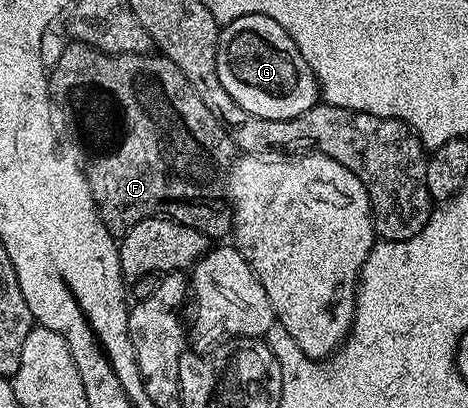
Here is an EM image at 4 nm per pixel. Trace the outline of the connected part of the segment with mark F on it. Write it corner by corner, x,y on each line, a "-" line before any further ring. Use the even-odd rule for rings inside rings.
71,41
64,46
61,61
57,61
57,65
50,72
49,83
53,88
53,99
58,110
60,107
71,118
72,125
83,134
83,143
87,146
87,163
85,162
87,184
91,190
95,208
99,210
99,216
112,235
121,237
126,231
133,229
133,225
137,225
141,221
166,215
175,218
181,225
189,225
193,229
197,229
211,241
223,241
226,240
223,239
226,235
228,238
232,234
233,211
225,196
227,195
227,177
232,163
237,158
237,148
227,130
221,125
221,121
217,121
213,117
213,113
209,113
207,106
201,102
201,97
197,97
197,93
193,93
193,85
189,85
189,81
185,81
185,73
181,73
181,69
177,69
177,65
173,65
173,61
169,61
161,53
110,55
104,51
98,51
87,43

